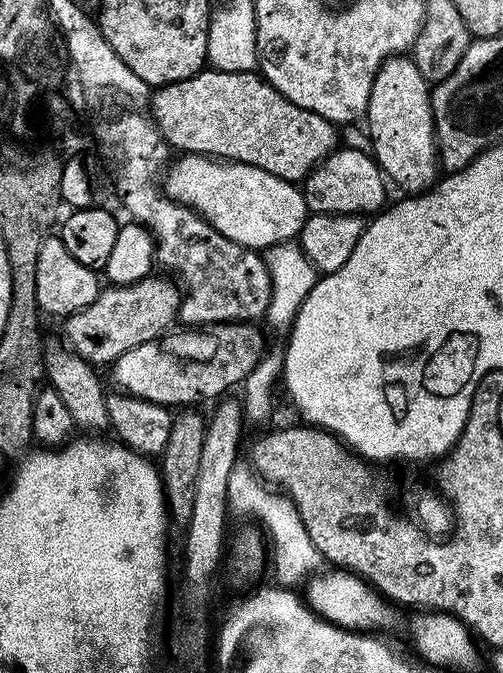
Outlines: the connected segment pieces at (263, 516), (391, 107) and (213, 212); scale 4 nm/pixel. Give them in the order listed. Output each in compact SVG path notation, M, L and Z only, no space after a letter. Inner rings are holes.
M248 476L242 477L241 480L233 479L231 491L234 493L235 499L237 496L240 500L248 500L249 510L268 527L269 537L267 536L267 539L270 544L270 539L272 539L272 544L276 547L273 552L272 549L270 552L270 568L272 564L273 570L276 571L275 583L280 586L294 586L298 580L303 581L311 577L321 567L321 565L319 566L322 564L320 551L314 546L314 542L310 542L310 534L306 534L306 526L302 526L302 518L298 514L296 503L284 494L264 496L265 485L259 479L256 480L251 480Z
M411 55L391 56L378 70L374 86L370 86L367 120L368 136L372 139L370 155L385 177L404 194L428 191L441 175L442 165L436 147L430 85Z
M191 154L176 159L171 161L162 180L168 199L177 200L179 204L199 212L203 220L230 238L230 242L267 250L275 244L295 241L308 221L310 213L304 192L291 180L278 178L258 166L235 164L232 160Z

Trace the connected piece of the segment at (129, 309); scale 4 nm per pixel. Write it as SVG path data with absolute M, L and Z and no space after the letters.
M151 274L130 285L101 287L98 298L90 306L63 317L67 347L92 366L111 366L126 350L160 339L175 325L172 323L177 323L182 295L177 281L164 276Z

